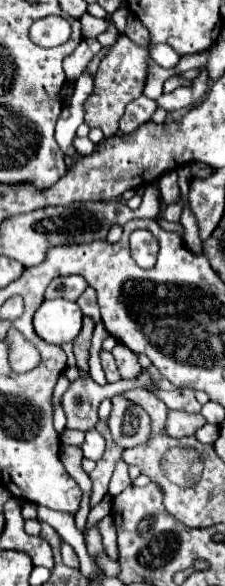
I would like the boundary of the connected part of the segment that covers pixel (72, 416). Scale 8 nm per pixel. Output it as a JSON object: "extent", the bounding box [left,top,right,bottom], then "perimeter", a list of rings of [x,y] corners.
{"extent":[60,370,158,432],"perimeter":[[[142,370],[134,378],[128,378],[128,380],[122,378],[120,382],[106,384],[106,386],[98,386],[88,376],[76,378],[60,400],[62,410],[66,414],[66,420],[68,420],[66,428],[82,430],[82,432],[92,430],[98,422],[98,416],[96,416],[98,414],[98,404],[106,396],[116,396],[116,394],[122,394],[122,392],[134,390],[134,388],[144,388],[148,392],[154,392],[154,390],[158,390],[158,384],[146,370]]]}

